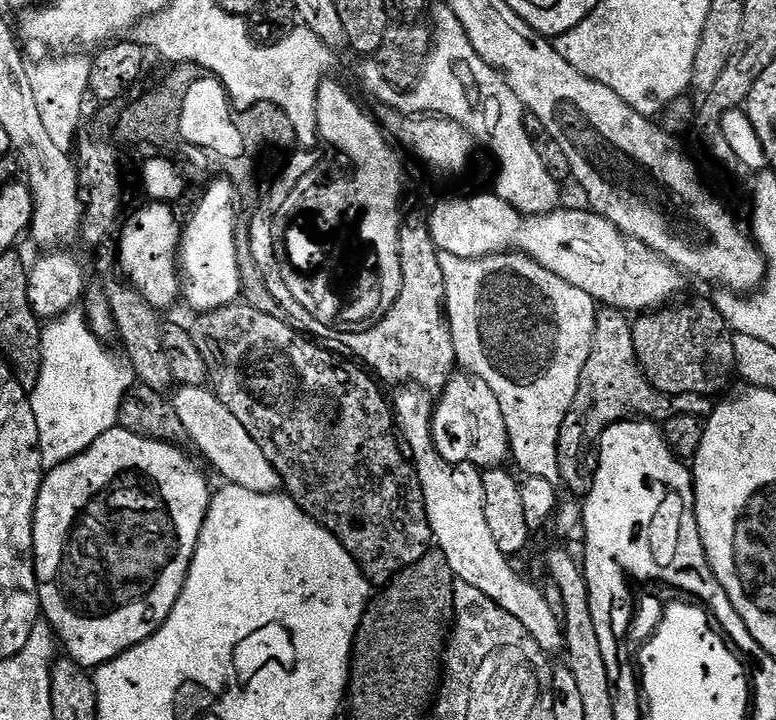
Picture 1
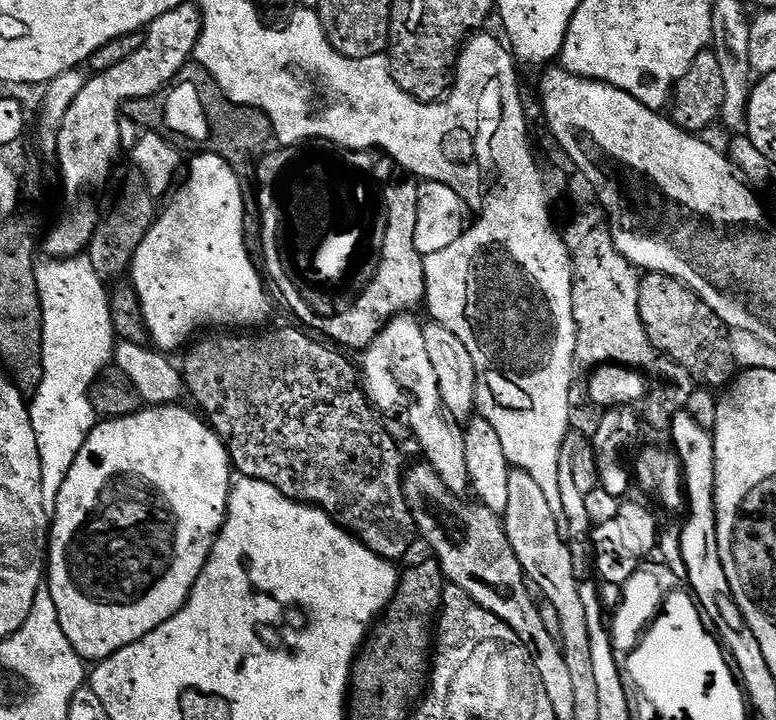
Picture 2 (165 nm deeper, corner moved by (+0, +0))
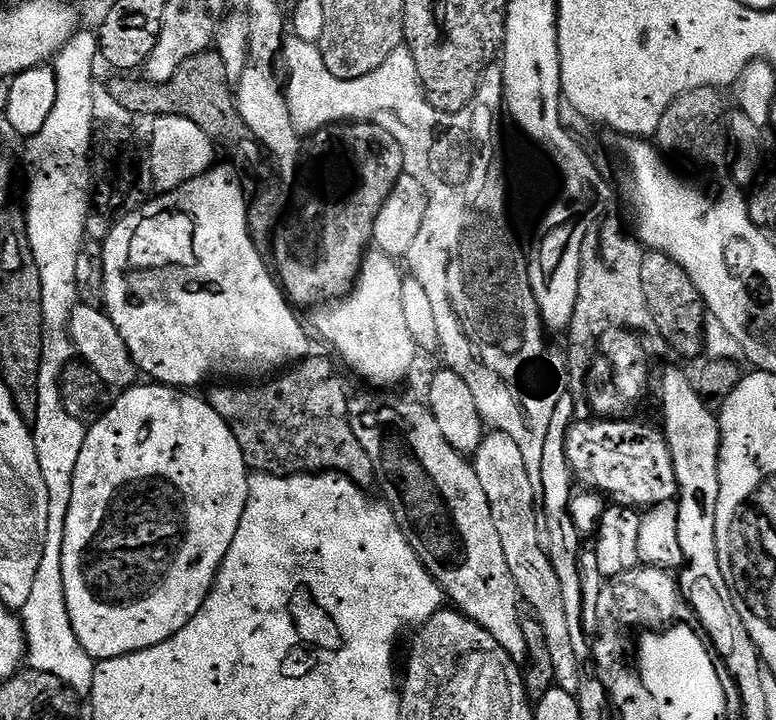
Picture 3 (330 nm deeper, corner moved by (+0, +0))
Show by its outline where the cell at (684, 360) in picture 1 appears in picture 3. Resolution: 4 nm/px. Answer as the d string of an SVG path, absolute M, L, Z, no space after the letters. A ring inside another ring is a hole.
M655 250L649 251L642 262L642 290L646 290L646 302L650 306L650 314L656 323L655 331L680 356L696 356L704 352L704 322L706 309L702 294L698 294L698 286L690 282L690 274L682 270L682 266L672 256Z

